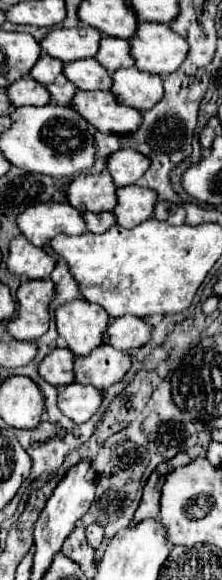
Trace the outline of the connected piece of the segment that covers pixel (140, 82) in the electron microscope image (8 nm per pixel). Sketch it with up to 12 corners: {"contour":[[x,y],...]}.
{"contour":[[135,67],[115,71],[117,101],[139,111],[163,97],[159,75]]}

